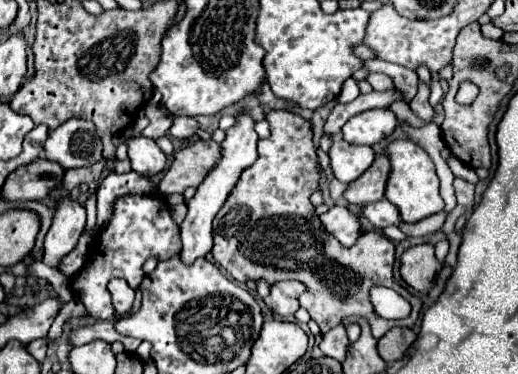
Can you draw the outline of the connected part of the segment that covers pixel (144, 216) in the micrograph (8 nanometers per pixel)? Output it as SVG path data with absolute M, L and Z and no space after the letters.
M121 196L115 202L113 216L107 228L95 240L93 250L87 258L83 270L71 278L71 288L83 306L87 308L87 316L95 320L109 320L115 316L115 308L109 298L107 282L111 278L126 278L134 290L140 287L145 274L143 264L155 256L159 260L173 258L181 252L179 226L171 220L169 204L165 206L159 196Z

